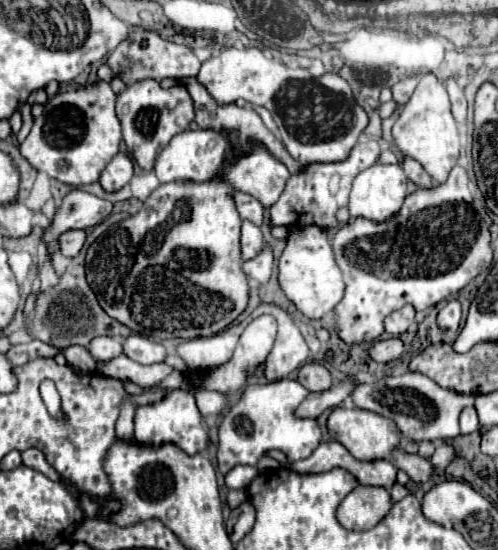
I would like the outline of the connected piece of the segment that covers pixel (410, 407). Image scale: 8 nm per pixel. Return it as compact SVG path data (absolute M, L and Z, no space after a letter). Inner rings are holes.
M407 372L403 376L387 376L373 384L359 384L351 400L361 410L371 410L397 422L403 436L413 440L447 440L459 436L459 414L471 406L471 398L437 386L423 374Z

